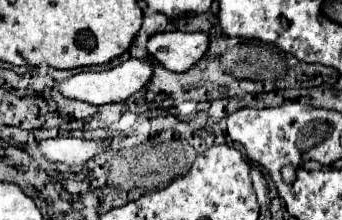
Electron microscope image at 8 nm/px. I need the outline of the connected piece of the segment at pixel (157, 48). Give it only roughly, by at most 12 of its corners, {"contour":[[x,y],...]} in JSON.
{"contour":[[162,32],[150,58],[186,72],[206,54],[206,32]]}

